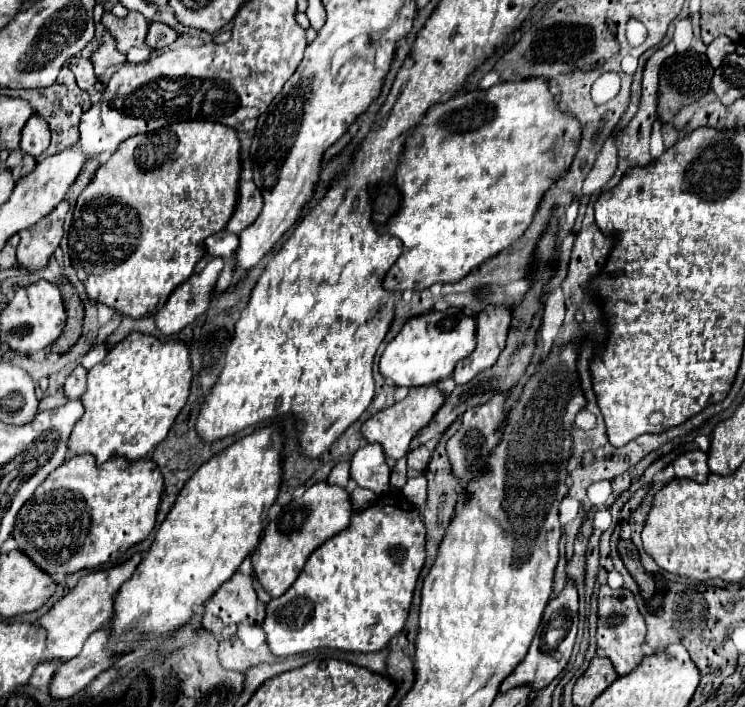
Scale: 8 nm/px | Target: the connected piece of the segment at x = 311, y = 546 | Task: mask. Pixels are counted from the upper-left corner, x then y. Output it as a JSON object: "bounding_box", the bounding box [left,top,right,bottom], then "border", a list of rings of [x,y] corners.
{"bounding_box":[251,482,351,596],"border":[[[327,482],[313,484],[299,500],[293,500],[285,508],[281,508],[279,516],[267,524],[263,540],[251,554],[253,578],[257,578],[257,582],[269,596],[281,596],[297,580],[313,550],[331,536],[345,530],[349,526],[349,520],[351,504],[347,490],[339,486],[329,486]]]}

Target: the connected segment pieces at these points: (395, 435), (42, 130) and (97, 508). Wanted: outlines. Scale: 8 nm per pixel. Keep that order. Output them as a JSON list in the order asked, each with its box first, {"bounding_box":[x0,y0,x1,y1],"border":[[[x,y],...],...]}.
[{"bounding_box":[361,386,443,458],"border":[[[425,386],[425,388],[411,388],[407,398],[391,408],[379,410],[377,414],[373,414],[363,426],[361,426],[361,434],[369,444],[379,444],[383,448],[383,454],[387,458],[403,458],[409,452],[409,442],[413,440],[413,436],[431,422],[433,414],[441,408],[443,404],[443,394],[437,386]]]},{"bounding_box":[21,114,51,156],"border":[[[33,114],[25,124],[25,130],[21,132],[21,150],[31,156],[39,156],[49,146],[49,140],[51,140],[51,132],[45,118]]]},{"bounding_box":[13,454,163,576],"border":[[[89,454],[75,456],[69,462],[61,464],[53,474],[35,490],[33,498],[21,506],[13,538],[17,540],[17,548],[27,554],[45,574],[67,576],[75,574],[83,568],[95,568],[105,562],[115,562],[123,552],[127,552],[133,544],[145,540],[157,516],[157,506],[161,502],[163,492],[163,476],[151,460],[139,460],[135,464],[125,462],[125,458],[111,458],[103,466],[97,466]]]}]

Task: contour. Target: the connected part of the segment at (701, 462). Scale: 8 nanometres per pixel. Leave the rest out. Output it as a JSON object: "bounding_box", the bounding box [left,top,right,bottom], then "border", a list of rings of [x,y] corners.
{"bounding_box":[673,450,709,482],"border":[[[691,450],[679,454],[673,462],[675,476],[677,478],[693,478],[697,482],[705,482],[709,476],[709,466],[707,466],[707,454],[701,450]]]}

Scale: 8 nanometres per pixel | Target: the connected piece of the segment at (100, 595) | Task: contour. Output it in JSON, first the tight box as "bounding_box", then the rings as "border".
{"bounding_box":[35,554,141,662],"border":[[[135,554],[125,564],[117,564],[109,570],[99,570],[99,572],[91,572],[83,576],[67,596],[57,600],[47,614],[35,620],[35,624],[47,632],[47,638],[45,638],[47,652],[43,662],[67,662],[69,658],[81,652],[81,646],[89,638],[89,634],[103,628],[107,620],[113,616],[113,596],[119,592],[123,582],[127,582],[133,576],[139,562],[141,562],[141,554]]]}

